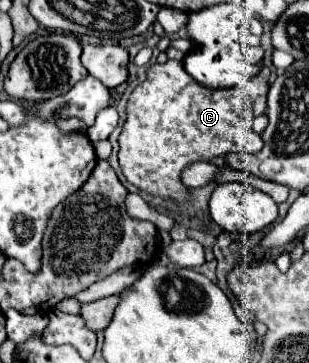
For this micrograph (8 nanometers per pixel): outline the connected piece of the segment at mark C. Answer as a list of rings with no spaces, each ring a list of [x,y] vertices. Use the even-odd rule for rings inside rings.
[[[166,61],[164,65],[152,63],[144,83],[140,83],[128,99],[128,119],[120,133],[120,167],[128,183],[138,189],[170,199],[174,203],[188,203],[188,187],[182,183],[182,171],[198,161],[212,161],[218,155],[226,153],[258,153],[262,149],[262,137],[252,131],[250,117],[242,117],[248,109],[250,95],[240,87],[230,89],[208,89],[198,85],[186,71],[180,61]]]

